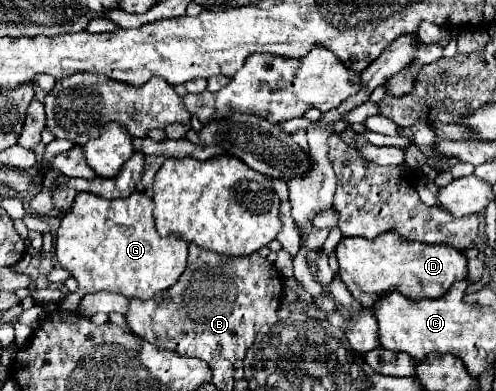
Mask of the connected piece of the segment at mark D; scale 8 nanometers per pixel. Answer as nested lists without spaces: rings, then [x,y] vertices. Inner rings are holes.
[[[395,232],[379,234],[373,240],[341,238],[335,254],[339,260],[339,278],[345,282],[351,296],[369,310],[375,300],[391,294],[393,290],[411,300],[435,300],[445,296],[453,282],[465,278],[465,256],[457,248],[403,240],[401,236],[395,236]]]

